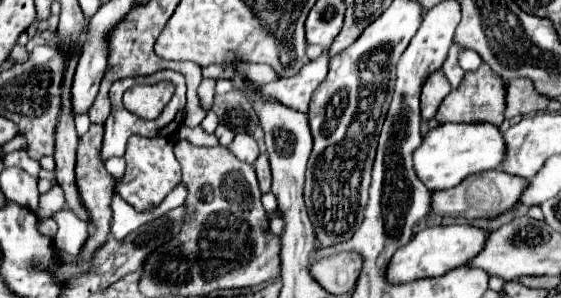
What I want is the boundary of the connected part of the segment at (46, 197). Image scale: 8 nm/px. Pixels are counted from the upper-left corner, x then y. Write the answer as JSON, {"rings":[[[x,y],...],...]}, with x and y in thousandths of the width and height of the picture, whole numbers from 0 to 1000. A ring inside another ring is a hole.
{"rings":[[[96,617],[96,631],[93,631],[89,644],[82,644],[82,651],[71,658],[71,691],[68,691],[64,725],[68,725],[71,738],[93,732],[93,718],[96,718],[96,711],[107,711],[107,705],[114,698],[114,685],[118,685],[118,678],[114,678],[114,651],[111,651],[107,624]]]}

